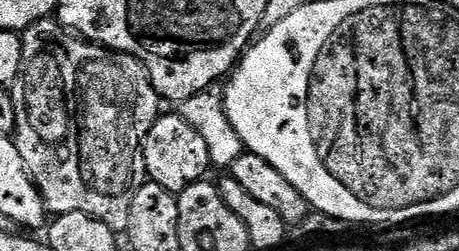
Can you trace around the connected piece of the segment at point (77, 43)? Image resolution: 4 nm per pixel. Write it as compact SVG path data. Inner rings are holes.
M52 17L39 19L37 23L30 25L23 31L22 38L24 41L22 84L24 83L24 99L28 102L28 123L32 126L32 131L36 134L36 139L41 143L41 147L24 145L20 147L20 152L28 167L28 172L32 174L32 180L40 191L40 196L44 199L45 207L53 216L65 215L66 213L86 213L90 217L102 221L113 231L123 232L128 226L130 205L134 201L134 193L138 193L138 189L142 189L142 185L149 182L146 157L144 156L144 138L146 133L150 133L154 121L162 111L160 108L162 100L159 93L152 88L147 69L142 65L142 61L138 61L133 55L112 51L108 47L101 47L99 43L90 43L86 39L81 39L79 35L69 31Z

